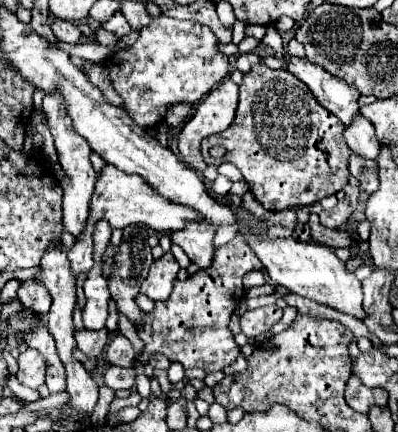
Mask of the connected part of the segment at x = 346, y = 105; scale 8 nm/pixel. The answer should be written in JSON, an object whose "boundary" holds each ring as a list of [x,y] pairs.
{"boundary":[[[285,53],[285,69],[293,73],[297,79],[301,79],[309,87],[309,91],[315,95],[315,99],[327,111],[339,117],[343,125],[351,123],[351,117],[359,111],[357,97],[361,95],[355,87],[347,85],[345,81],[339,81],[337,77],[331,77],[331,73],[307,61],[305,57],[295,57]]]}

